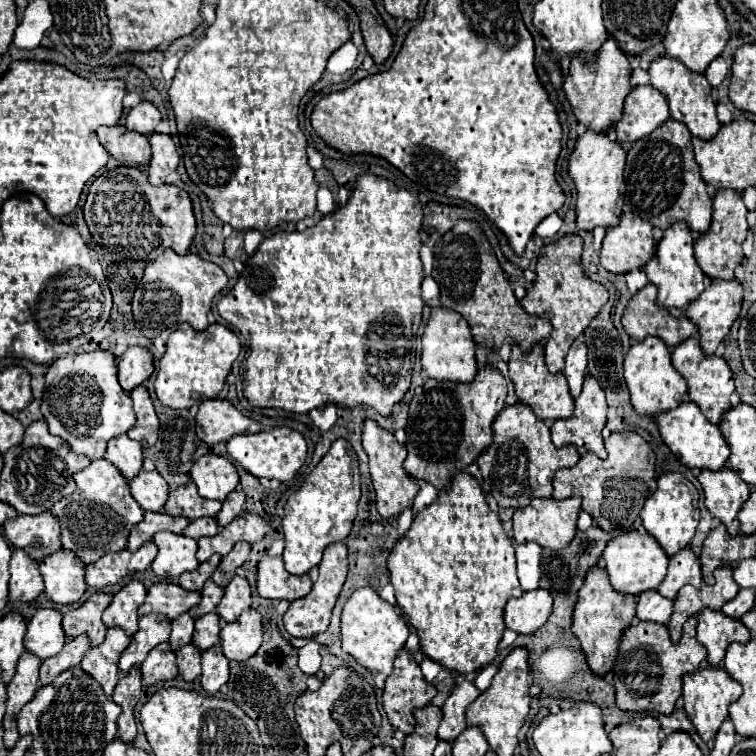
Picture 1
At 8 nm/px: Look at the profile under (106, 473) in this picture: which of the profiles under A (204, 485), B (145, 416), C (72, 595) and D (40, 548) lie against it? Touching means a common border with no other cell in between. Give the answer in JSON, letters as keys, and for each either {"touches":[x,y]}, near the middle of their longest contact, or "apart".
{"A":"apart","B":"apart","C":{"touches":[74,554]},"D":{"touches":[59,527]}}

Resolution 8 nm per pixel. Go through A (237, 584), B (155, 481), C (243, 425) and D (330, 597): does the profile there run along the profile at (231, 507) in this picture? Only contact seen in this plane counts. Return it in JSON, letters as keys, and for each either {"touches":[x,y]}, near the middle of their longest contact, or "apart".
{"A":"apart","B":"apart","C":"apart","D":"apart"}

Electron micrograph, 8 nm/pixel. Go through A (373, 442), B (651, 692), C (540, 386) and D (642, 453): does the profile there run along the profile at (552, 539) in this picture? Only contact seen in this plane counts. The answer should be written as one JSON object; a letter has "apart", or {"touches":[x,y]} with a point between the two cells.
{"A":"apart","B":"apart","C":"apart","D":{"touches":[569,497]}}

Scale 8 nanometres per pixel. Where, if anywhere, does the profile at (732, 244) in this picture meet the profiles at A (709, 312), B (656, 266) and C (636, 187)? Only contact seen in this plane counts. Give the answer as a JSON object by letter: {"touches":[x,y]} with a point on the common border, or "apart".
{"A":{"touches":[721,279]},"B":{"touches":[697,262]},"C":{"touches":[711,218]}}

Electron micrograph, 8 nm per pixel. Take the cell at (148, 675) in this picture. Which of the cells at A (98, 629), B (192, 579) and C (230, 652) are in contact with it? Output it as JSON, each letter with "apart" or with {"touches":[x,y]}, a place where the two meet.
{"A":"apart","B":"apart","C":"apart"}

